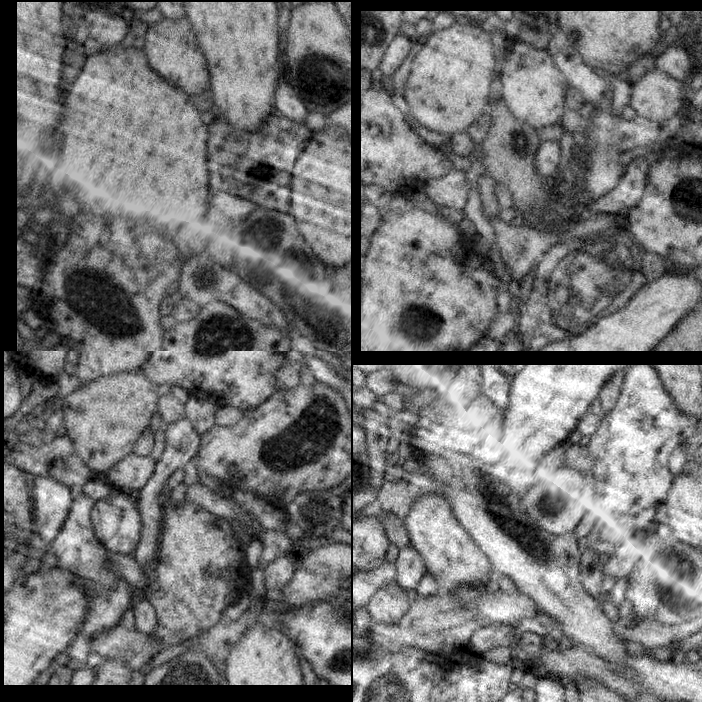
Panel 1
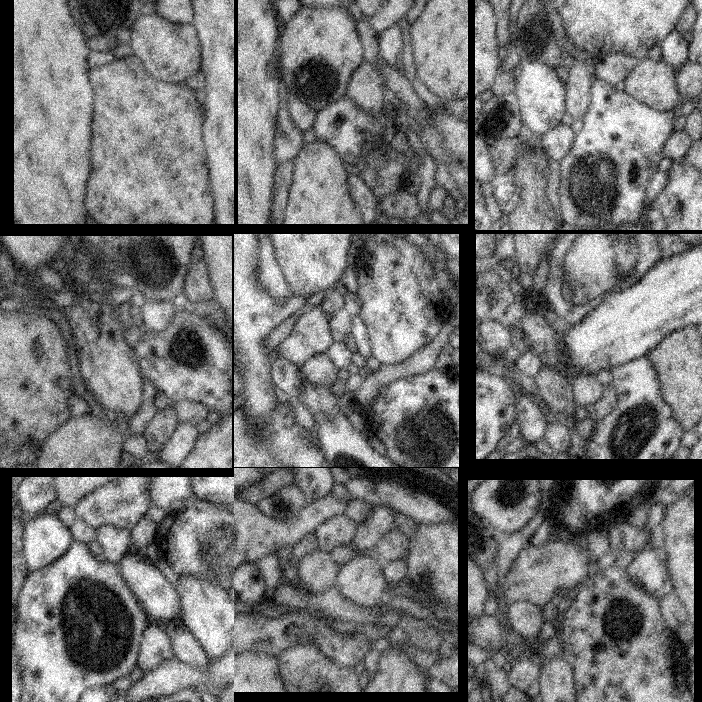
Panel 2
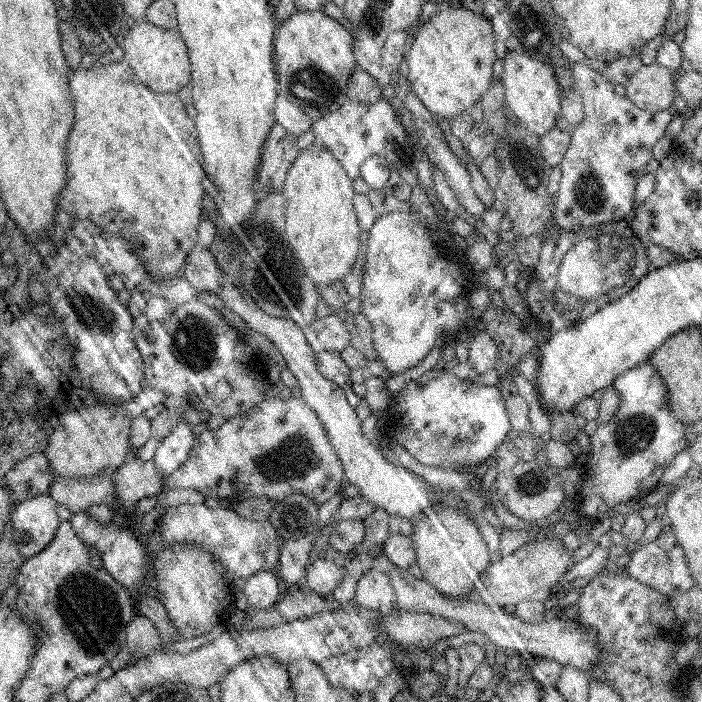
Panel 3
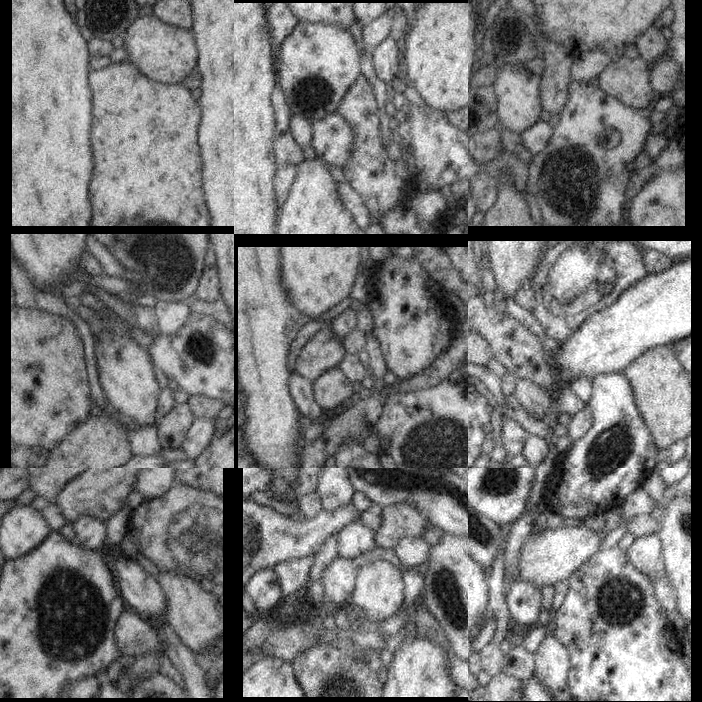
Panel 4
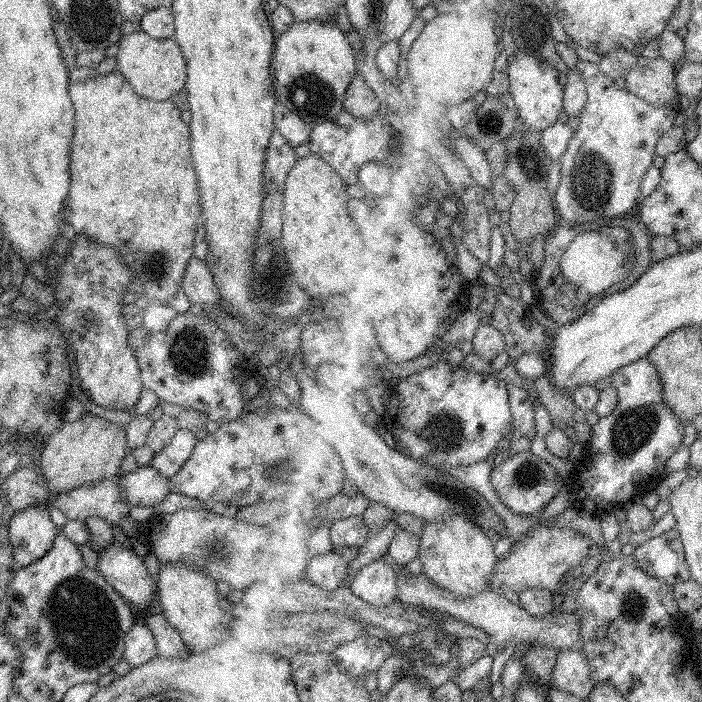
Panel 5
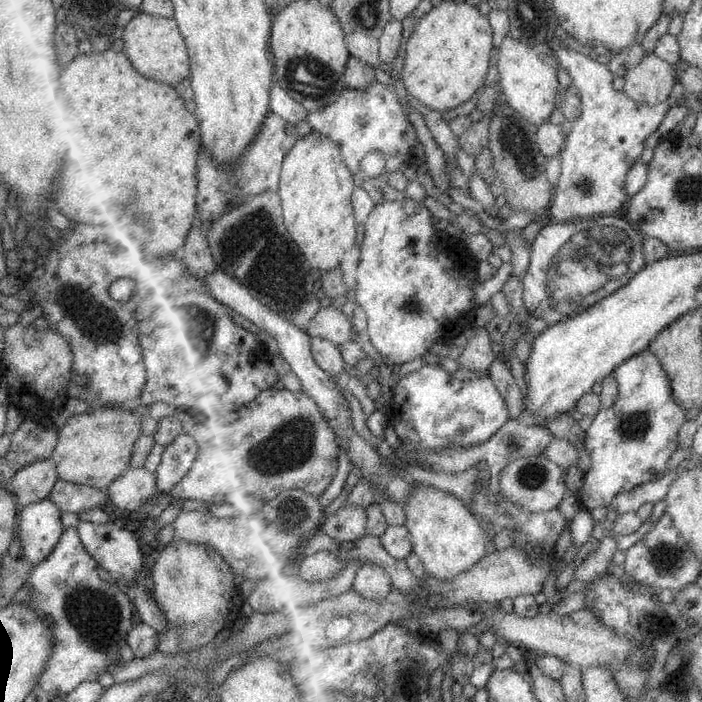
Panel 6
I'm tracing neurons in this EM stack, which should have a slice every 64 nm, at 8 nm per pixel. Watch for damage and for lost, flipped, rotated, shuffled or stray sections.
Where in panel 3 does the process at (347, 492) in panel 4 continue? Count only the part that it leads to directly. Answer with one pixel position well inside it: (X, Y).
(247, 457)

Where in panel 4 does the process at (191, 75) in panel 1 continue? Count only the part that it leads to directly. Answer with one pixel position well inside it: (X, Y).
(167, 54)

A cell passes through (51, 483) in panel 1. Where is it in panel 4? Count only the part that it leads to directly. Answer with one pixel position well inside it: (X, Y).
(23, 528)

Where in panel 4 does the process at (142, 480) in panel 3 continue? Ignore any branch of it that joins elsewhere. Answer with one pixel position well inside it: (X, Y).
(156, 476)

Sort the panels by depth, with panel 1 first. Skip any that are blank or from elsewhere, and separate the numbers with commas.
1, 6, 3, 5, 2, 4

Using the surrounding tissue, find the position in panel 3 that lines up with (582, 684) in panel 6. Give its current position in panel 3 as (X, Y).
(585, 692)

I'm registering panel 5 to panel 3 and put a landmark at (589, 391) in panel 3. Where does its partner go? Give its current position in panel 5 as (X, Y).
(592, 384)

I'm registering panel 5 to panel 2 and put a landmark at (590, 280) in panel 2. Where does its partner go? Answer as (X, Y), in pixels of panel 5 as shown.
(586, 282)

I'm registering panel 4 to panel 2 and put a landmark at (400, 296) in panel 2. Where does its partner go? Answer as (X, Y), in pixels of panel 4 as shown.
(412, 310)

